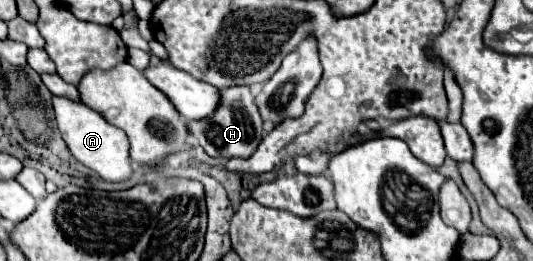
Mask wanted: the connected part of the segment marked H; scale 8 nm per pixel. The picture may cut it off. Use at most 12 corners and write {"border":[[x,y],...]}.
{"border":[[250,87],[220,91],[216,111],[186,123],[212,157],[248,157],[262,141]]}

